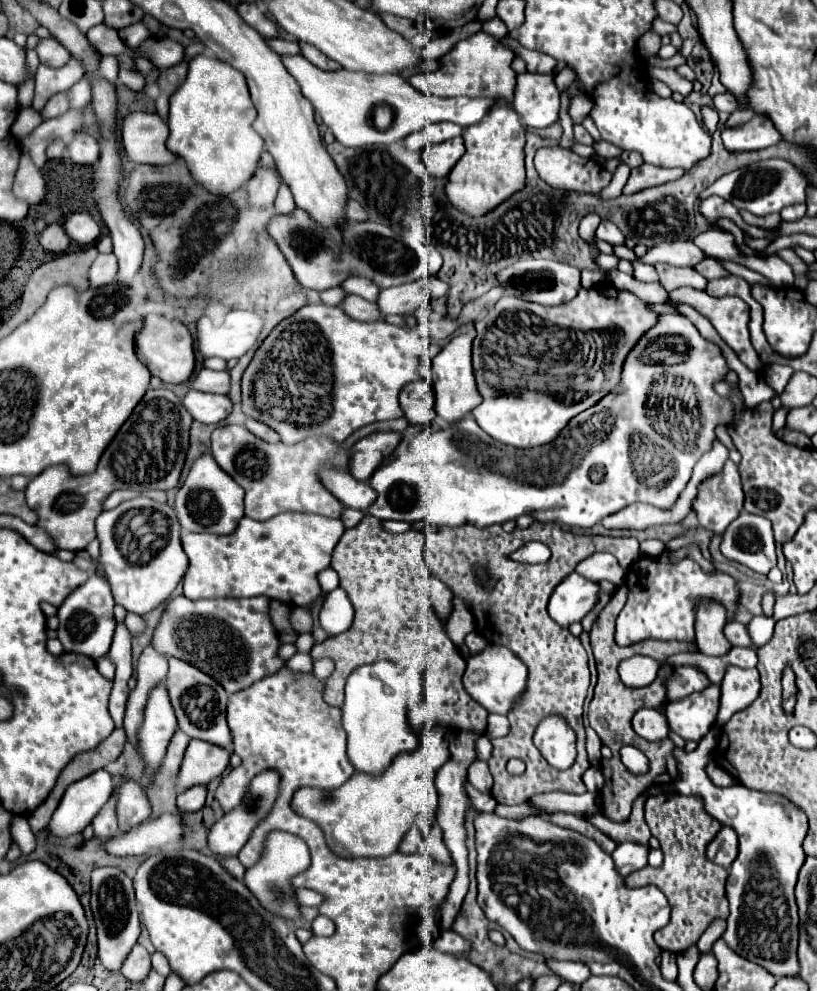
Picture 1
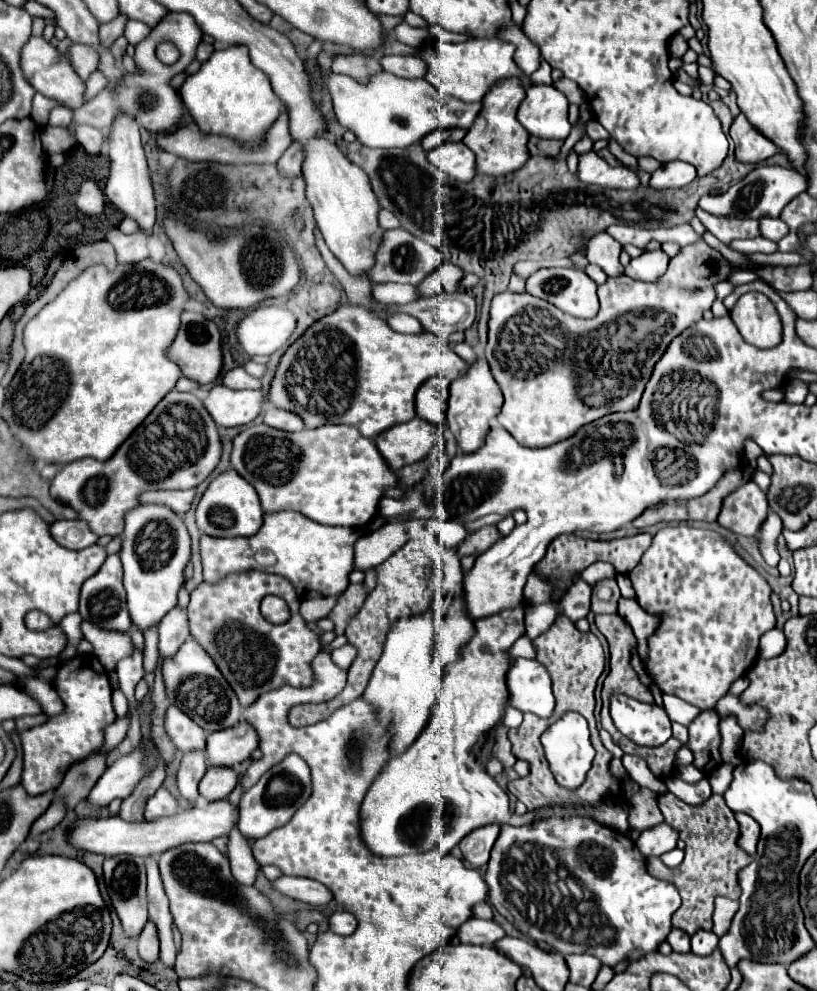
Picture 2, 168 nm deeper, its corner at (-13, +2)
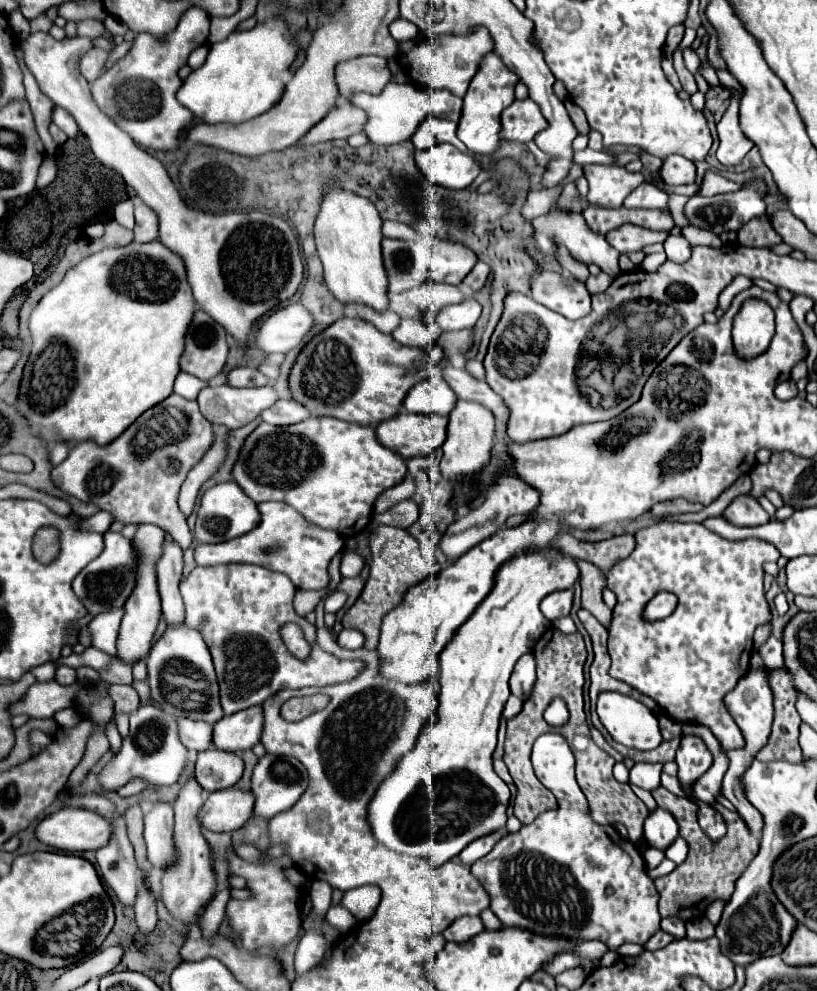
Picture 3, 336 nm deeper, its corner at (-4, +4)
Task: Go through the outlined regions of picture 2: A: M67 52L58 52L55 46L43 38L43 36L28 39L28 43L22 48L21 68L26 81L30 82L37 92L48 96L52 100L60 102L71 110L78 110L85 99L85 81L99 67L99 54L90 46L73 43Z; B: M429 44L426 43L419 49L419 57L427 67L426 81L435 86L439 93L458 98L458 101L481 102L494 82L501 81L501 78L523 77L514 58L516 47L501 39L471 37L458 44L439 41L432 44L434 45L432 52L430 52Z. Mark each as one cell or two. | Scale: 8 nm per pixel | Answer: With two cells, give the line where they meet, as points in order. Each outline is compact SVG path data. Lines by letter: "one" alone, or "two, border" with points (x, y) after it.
A: two, border (67, 52), (73, 69), (84, 81)
B: one

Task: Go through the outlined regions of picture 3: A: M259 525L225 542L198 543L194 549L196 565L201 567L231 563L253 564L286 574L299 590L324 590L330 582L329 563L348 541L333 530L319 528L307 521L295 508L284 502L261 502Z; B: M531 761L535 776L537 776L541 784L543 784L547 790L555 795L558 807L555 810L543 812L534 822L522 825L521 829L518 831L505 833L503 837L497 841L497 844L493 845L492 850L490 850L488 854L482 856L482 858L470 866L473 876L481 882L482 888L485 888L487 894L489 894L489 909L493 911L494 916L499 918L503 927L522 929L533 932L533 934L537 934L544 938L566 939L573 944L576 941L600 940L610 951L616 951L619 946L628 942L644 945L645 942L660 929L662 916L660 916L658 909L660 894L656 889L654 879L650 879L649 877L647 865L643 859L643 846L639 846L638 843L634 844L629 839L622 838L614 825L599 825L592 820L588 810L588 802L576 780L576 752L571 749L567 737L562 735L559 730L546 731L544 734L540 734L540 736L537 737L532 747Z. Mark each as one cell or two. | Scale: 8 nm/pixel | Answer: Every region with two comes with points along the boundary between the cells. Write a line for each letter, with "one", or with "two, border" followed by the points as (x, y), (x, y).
A: one
B: one

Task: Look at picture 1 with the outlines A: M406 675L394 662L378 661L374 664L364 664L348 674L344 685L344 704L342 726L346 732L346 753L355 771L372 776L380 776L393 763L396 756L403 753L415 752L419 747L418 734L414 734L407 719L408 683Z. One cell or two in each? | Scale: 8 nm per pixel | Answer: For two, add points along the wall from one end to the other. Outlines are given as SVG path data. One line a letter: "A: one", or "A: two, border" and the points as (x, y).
A: one

